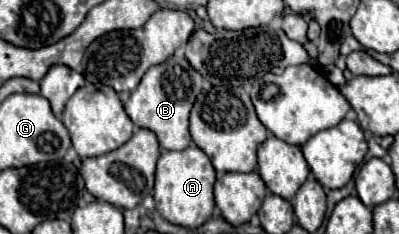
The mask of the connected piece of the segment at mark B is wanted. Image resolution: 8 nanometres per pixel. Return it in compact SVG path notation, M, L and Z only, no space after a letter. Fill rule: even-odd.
M179 52L163 64L157 64L145 72L137 90L131 92L131 98L125 104L125 112L129 114L135 126L153 130L163 150L185 150L187 146L191 146L189 112L197 94L201 92L201 82L203 78L191 70L183 54Z

